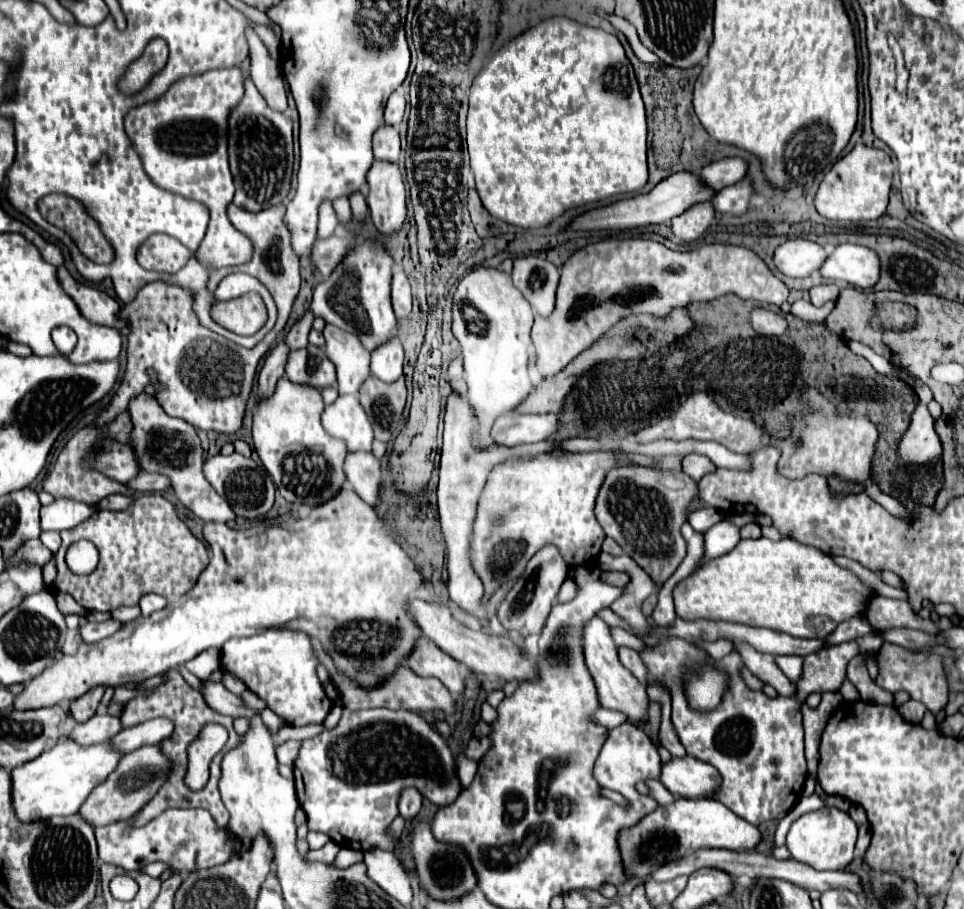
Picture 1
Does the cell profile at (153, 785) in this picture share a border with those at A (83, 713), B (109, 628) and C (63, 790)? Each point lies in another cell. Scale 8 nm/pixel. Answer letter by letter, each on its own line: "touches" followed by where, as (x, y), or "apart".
A: apart
B: apart
C: touches (100, 782)

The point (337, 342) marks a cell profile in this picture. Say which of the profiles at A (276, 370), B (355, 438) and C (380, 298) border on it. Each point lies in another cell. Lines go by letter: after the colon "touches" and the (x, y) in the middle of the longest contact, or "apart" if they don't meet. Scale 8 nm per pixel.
A: apart
B: touches (347, 394)
C: touches (350, 333)

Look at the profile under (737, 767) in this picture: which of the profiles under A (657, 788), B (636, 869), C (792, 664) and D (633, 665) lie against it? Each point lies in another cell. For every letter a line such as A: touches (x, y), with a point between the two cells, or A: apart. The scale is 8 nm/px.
A: apart
B: touches (732, 811)
C: touches (801, 670)
D: touches (646, 667)

